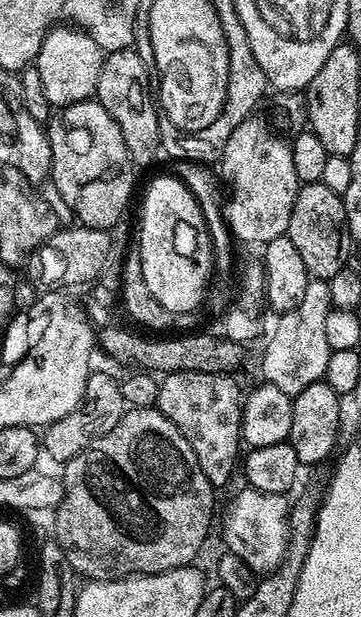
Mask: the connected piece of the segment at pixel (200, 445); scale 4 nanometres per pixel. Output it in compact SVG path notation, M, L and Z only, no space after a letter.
M175 372L160 379L156 409L183 432L187 444L191 444L191 452L195 452L195 460L199 460L199 468L203 468L203 476L215 488L228 484L236 468L238 471L243 454L243 391L235 379L233 374L215 372Z

